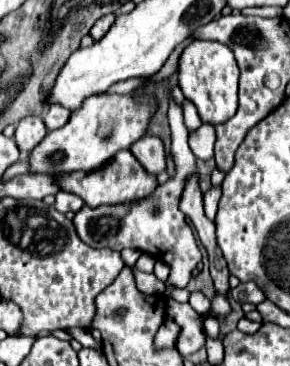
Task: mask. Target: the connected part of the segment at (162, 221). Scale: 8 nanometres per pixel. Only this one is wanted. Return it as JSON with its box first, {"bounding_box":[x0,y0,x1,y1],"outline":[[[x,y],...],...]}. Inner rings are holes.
{"bounding_box":[74,95,202,301],"outline":[[[172,95],[168,97],[168,121],[170,121],[170,129],[172,129],[172,157],[176,161],[176,175],[170,177],[168,183],[158,185],[156,191],[152,193],[152,197],[144,199],[144,203],[134,203],[132,207],[96,207],[96,209],[90,209],[88,205],[84,205],[74,217],[74,227],[76,227],[78,237],[90,247],[96,247],[96,249],[108,247],[114,251],[132,247],[132,249],[154,255],[154,259],[164,259],[164,253],[168,253],[166,261],[170,267],[170,277],[165,281],[164,297],[166,301],[170,298],[170,289],[188,285],[194,267],[202,259],[202,253],[196,247],[194,233],[192,233],[190,225],[186,223],[186,215],[178,207],[184,185],[196,169],[196,157],[188,145],[188,131],[184,127],[184,119],[182,119],[182,107],[174,101]]]}

